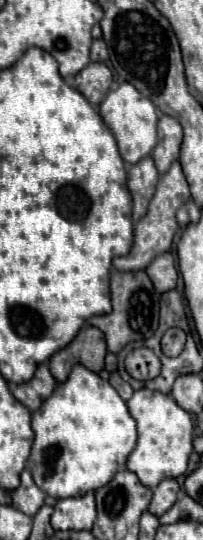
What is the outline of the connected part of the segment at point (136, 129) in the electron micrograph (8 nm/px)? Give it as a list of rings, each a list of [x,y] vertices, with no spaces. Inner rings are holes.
[[[122,83],[118,89],[114,89],[106,95],[106,99],[100,103],[100,117],[104,119],[104,123],[114,133],[122,159],[130,165],[148,157],[158,143],[158,137],[156,137],[156,123],[158,123],[156,107],[148,97],[138,93],[138,89],[130,83]]]

